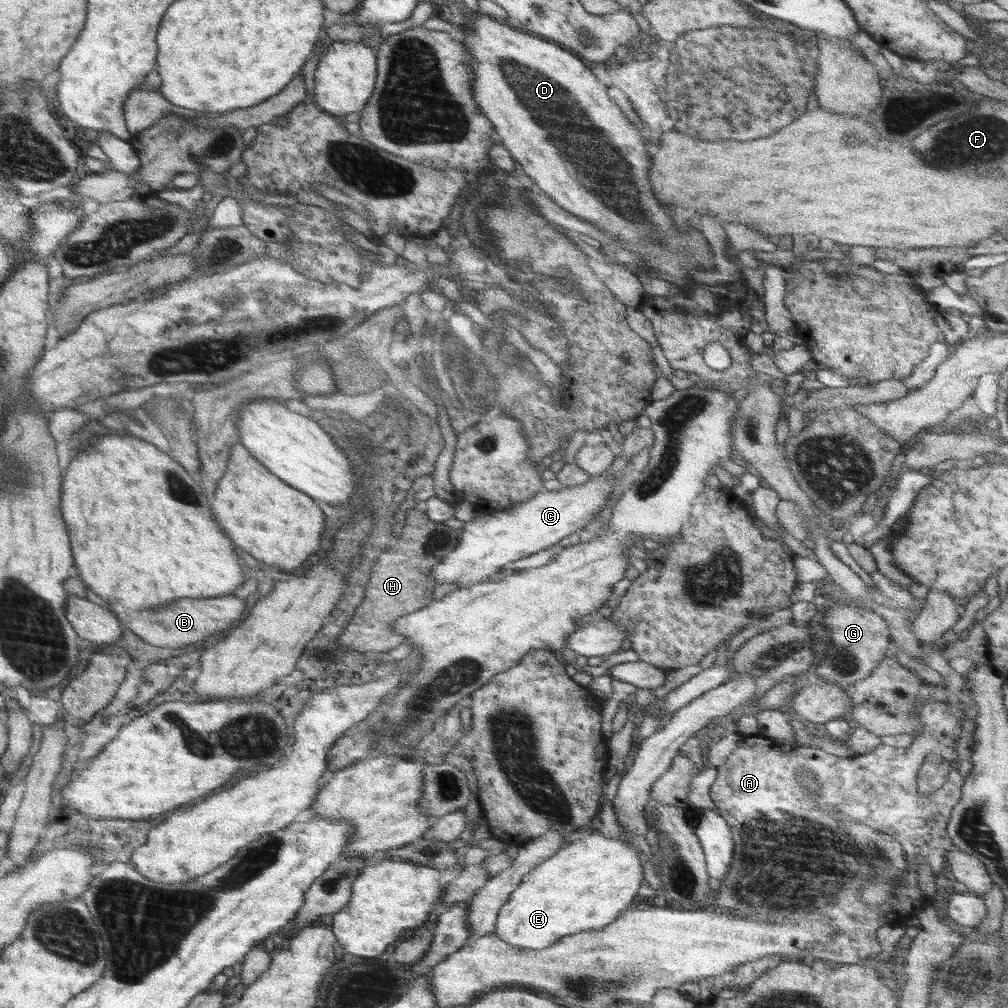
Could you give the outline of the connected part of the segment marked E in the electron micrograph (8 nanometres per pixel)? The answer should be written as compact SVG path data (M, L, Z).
M587 830L585 837L572 841L568 847L558 850L554 856L523 876L522 882L512 891L506 904L500 907L494 933L512 946L540 950L563 936L605 928L634 902L643 878L639 855L628 843L604 837L600 830Z

